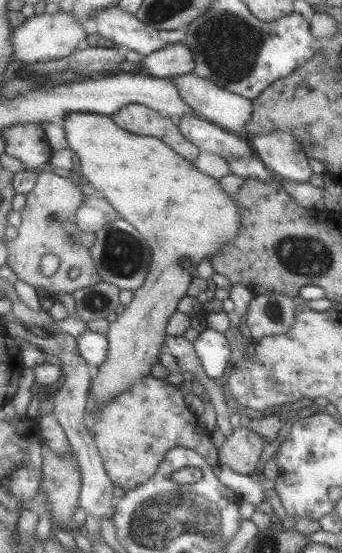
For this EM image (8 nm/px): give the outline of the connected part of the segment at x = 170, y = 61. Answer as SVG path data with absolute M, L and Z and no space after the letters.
M180 41L145 56L142 65L150 76L170 79L195 71L197 61L185 41Z

